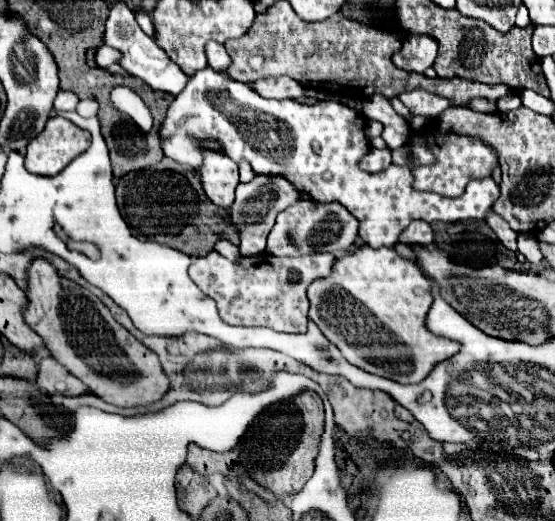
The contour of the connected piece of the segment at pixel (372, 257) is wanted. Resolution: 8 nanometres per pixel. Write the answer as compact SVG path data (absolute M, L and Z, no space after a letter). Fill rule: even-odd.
M360 246L356 252L336 260L328 278L320 278L310 284L308 300L310 320L316 322L322 334L340 348L350 364L400 384L422 382L436 364L452 358L460 350L458 342L426 330L426 314L434 302L432 280L426 278L414 262L398 256L394 248L374 250L370 246Z

